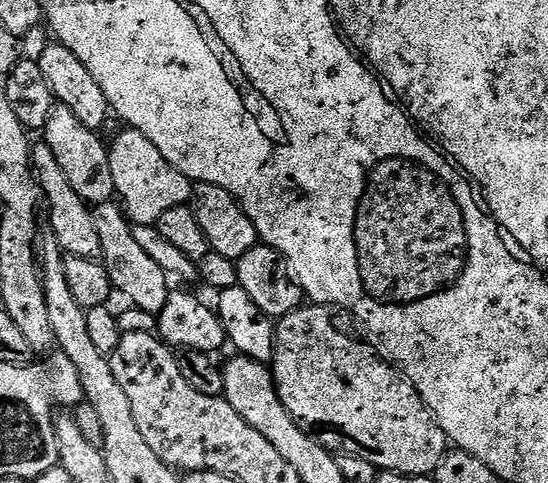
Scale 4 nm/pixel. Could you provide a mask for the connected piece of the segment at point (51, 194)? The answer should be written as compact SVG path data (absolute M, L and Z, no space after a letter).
M37 142L31 148L31 164L38 172L40 185L45 190L46 215L48 211L48 223L52 226L51 238L59 245L65 256L99 260L100 238L98 225L92 216L93 208L85 203L82 197L78 197L78 193L74 193L74 185L70 185L62 165L58 165L54 149L50 149L50 145L46 142Z

